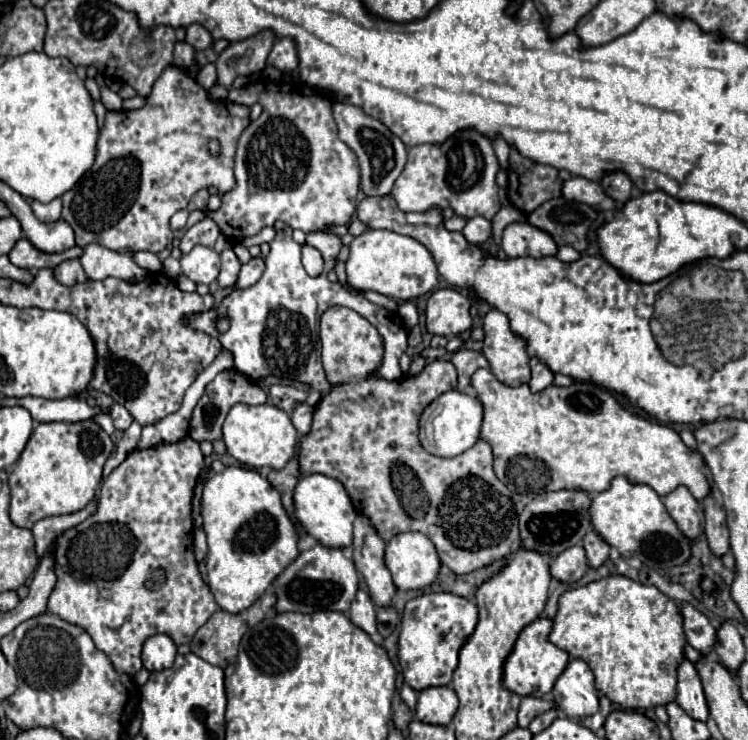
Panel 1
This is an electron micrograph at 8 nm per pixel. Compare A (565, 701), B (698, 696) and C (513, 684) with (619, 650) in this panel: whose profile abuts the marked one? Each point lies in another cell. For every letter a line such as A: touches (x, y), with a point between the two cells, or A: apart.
A: touches (592, 672)
B: touches (676, 678)
C: touches (555, 644)

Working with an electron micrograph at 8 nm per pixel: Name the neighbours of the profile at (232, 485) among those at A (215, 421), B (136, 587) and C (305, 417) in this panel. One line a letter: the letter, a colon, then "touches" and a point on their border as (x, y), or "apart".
A: apart
B: touches (212, 594)
C: apart

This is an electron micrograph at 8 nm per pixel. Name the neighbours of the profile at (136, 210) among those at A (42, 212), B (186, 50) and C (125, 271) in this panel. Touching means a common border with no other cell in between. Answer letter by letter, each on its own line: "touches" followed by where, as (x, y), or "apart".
A: touches (61, 207)
B: touches (179, 66)
C: touches (108, 248)

